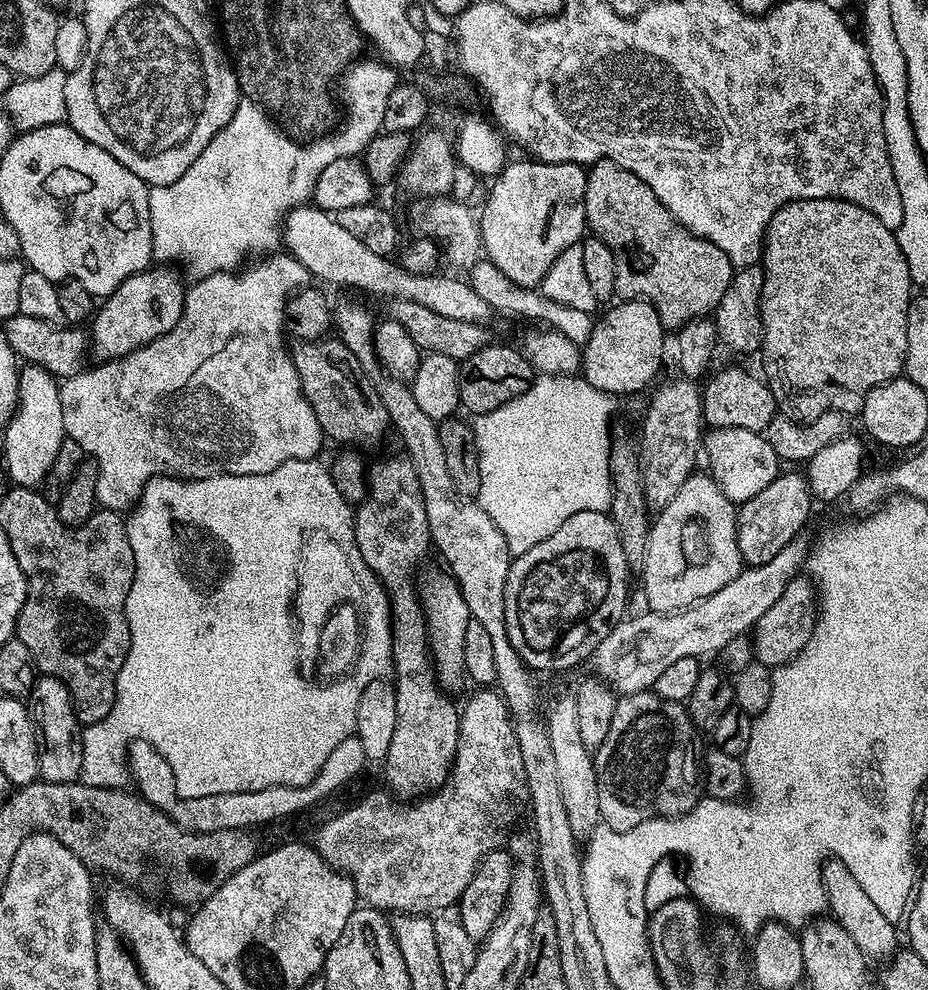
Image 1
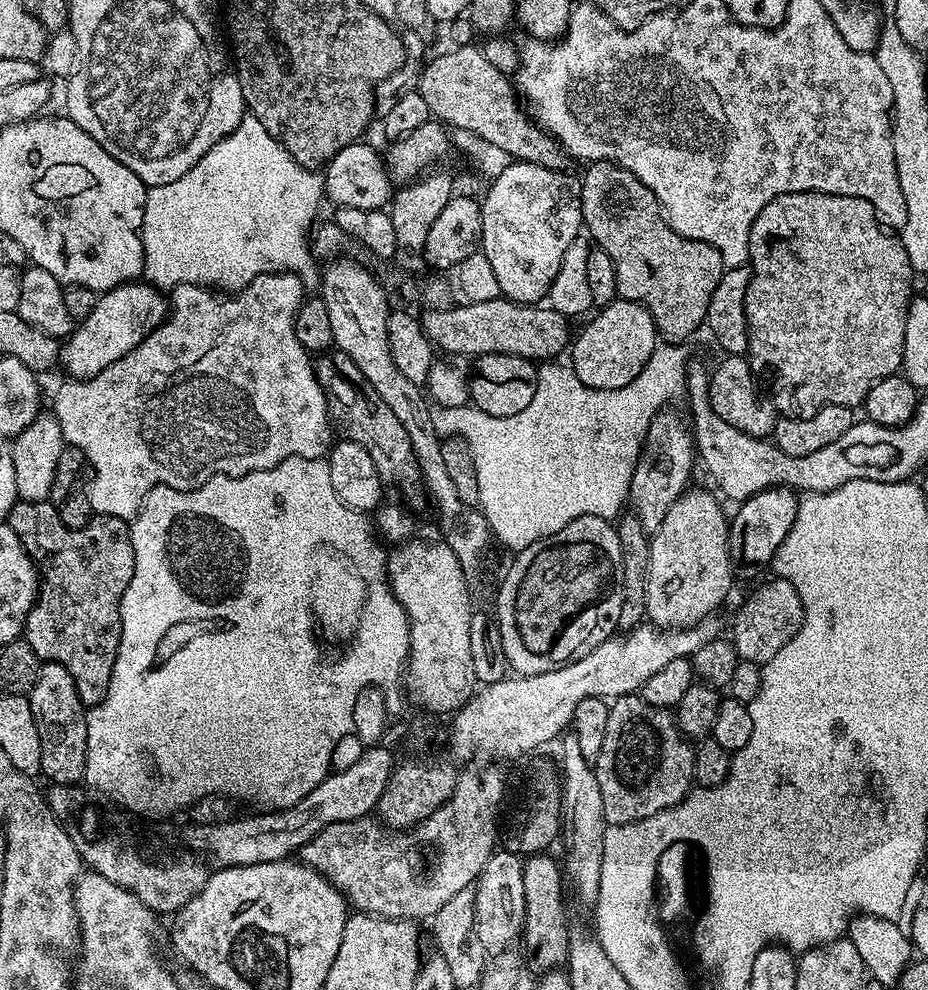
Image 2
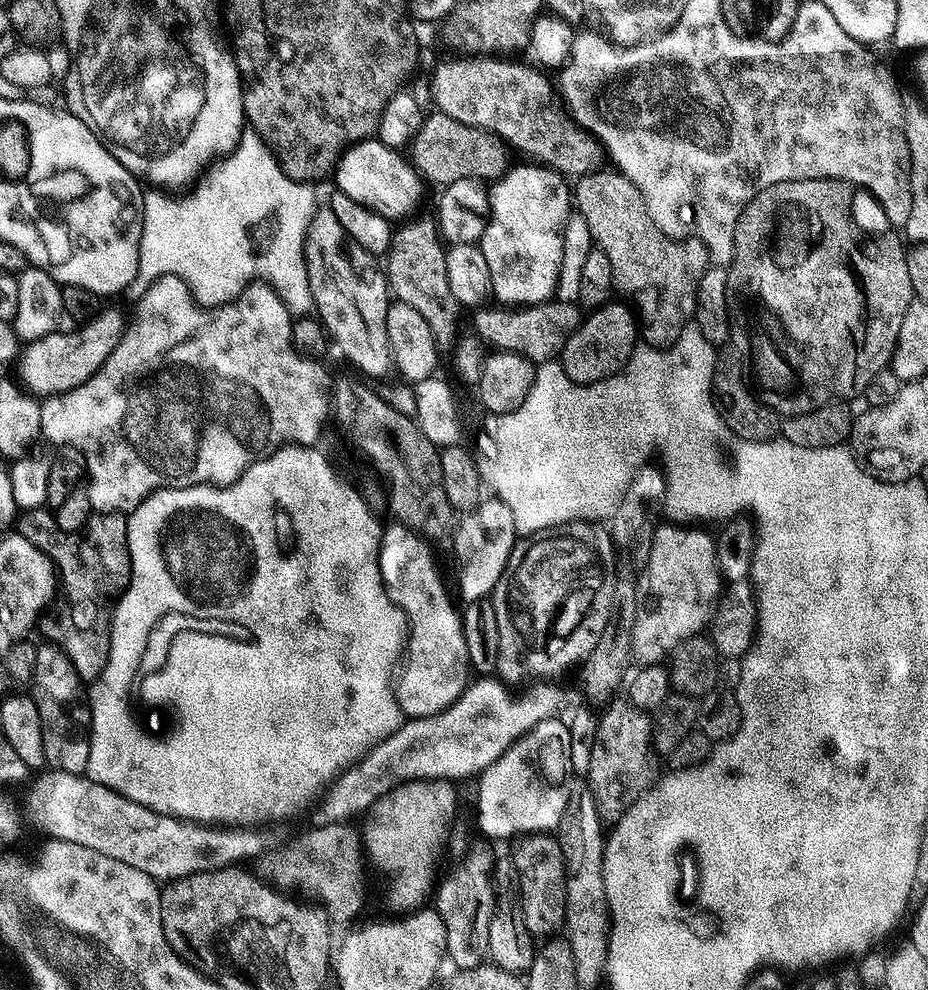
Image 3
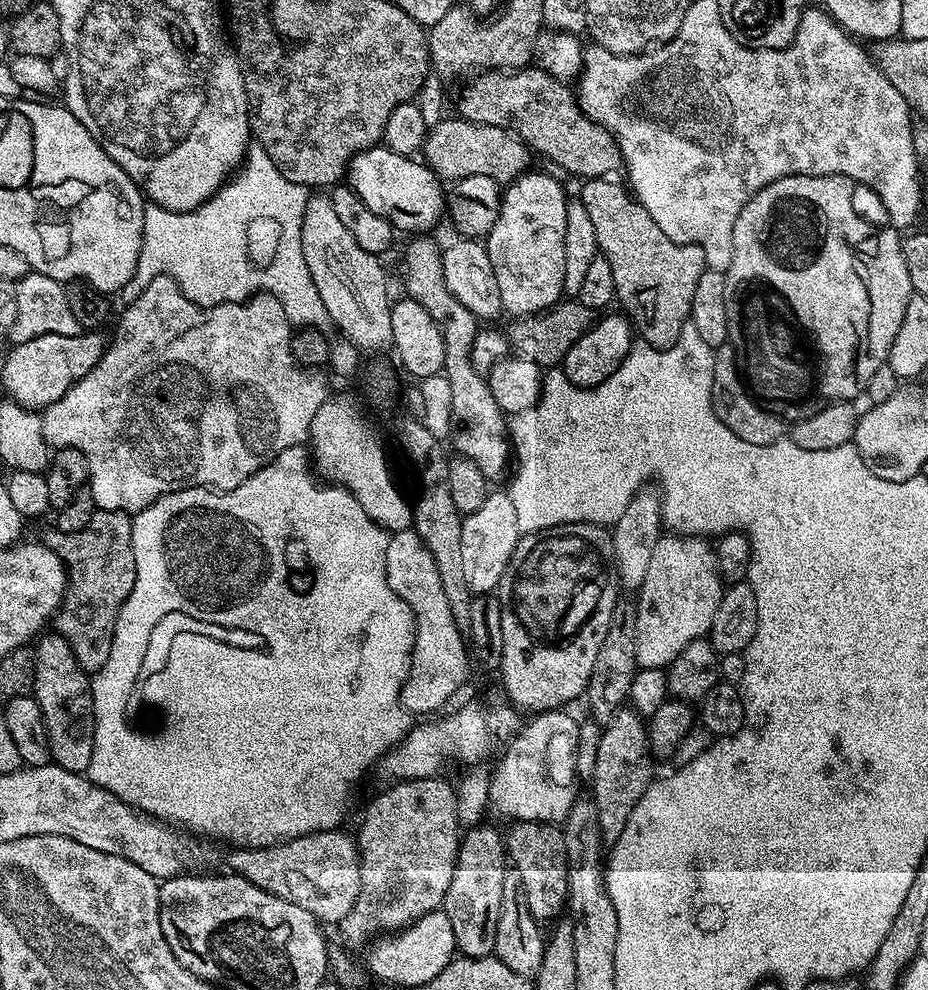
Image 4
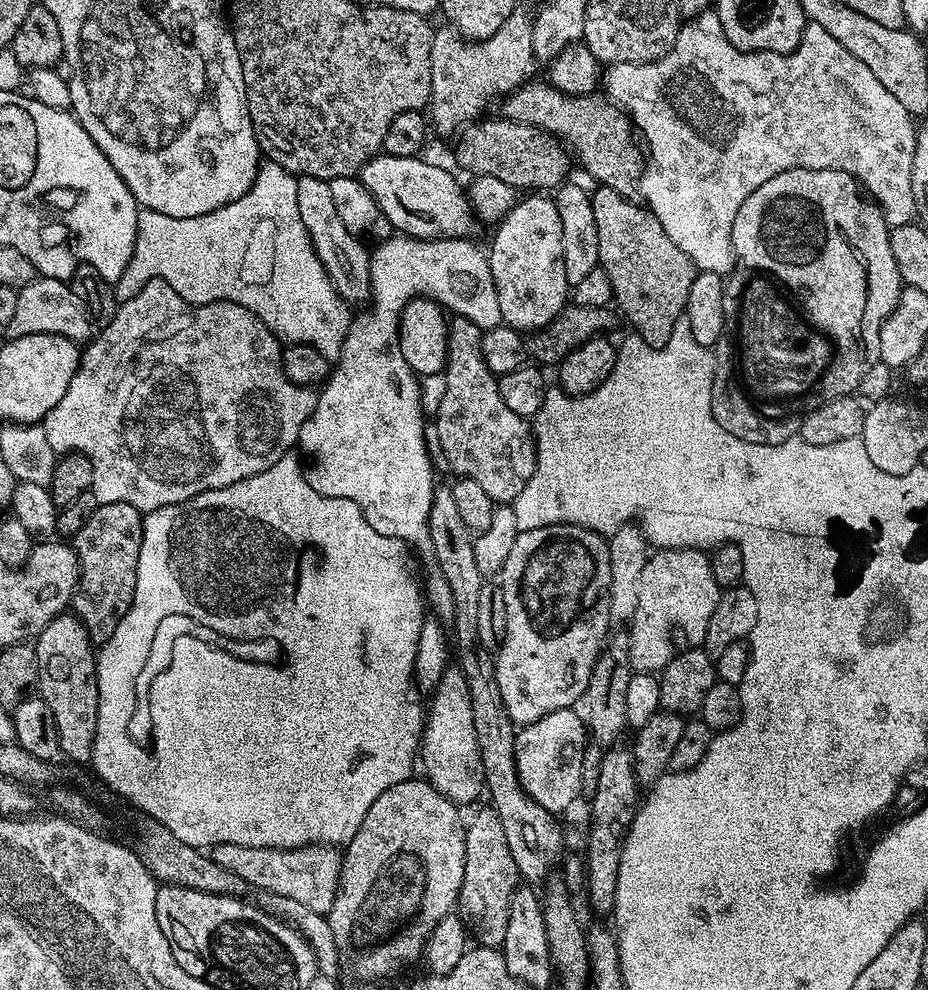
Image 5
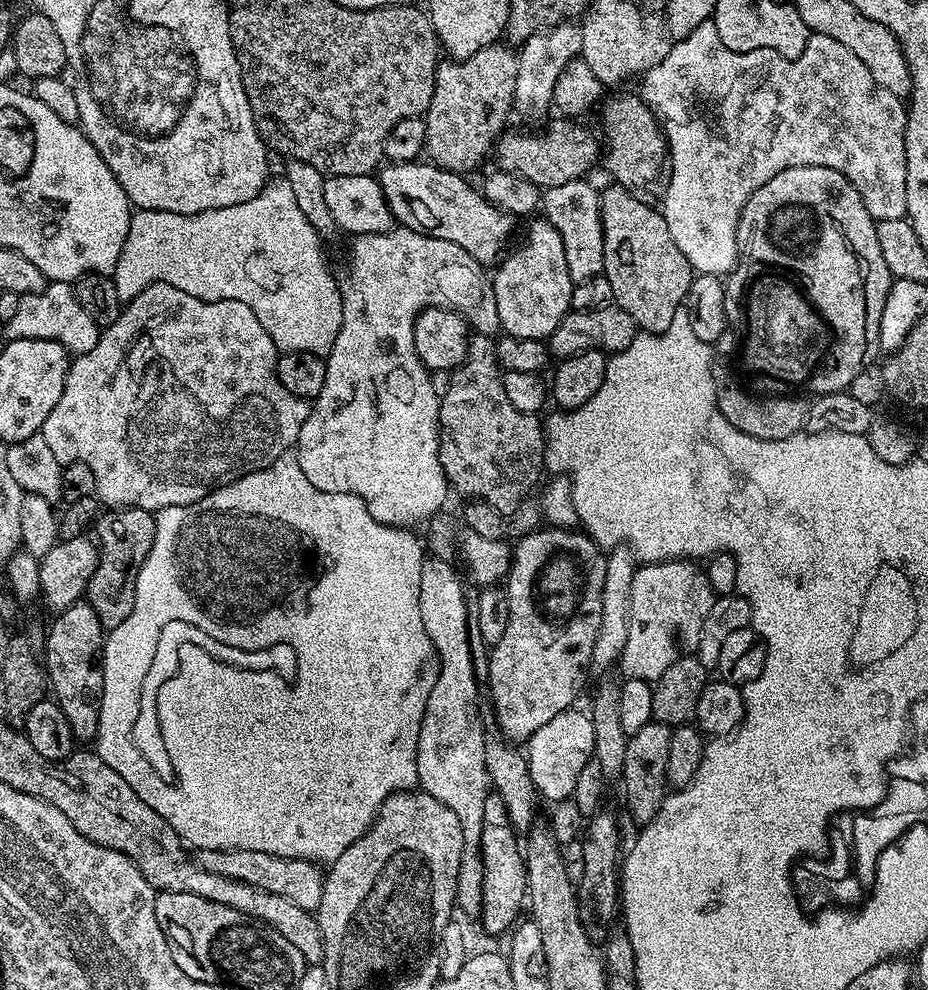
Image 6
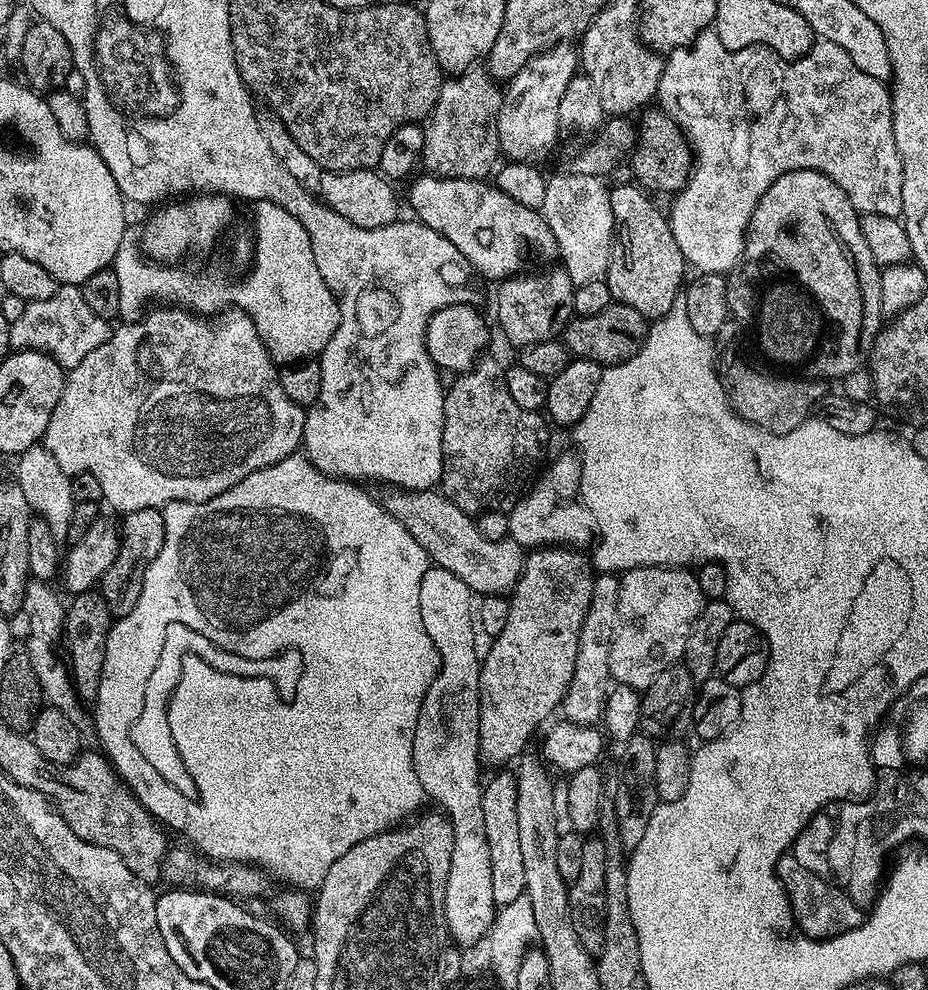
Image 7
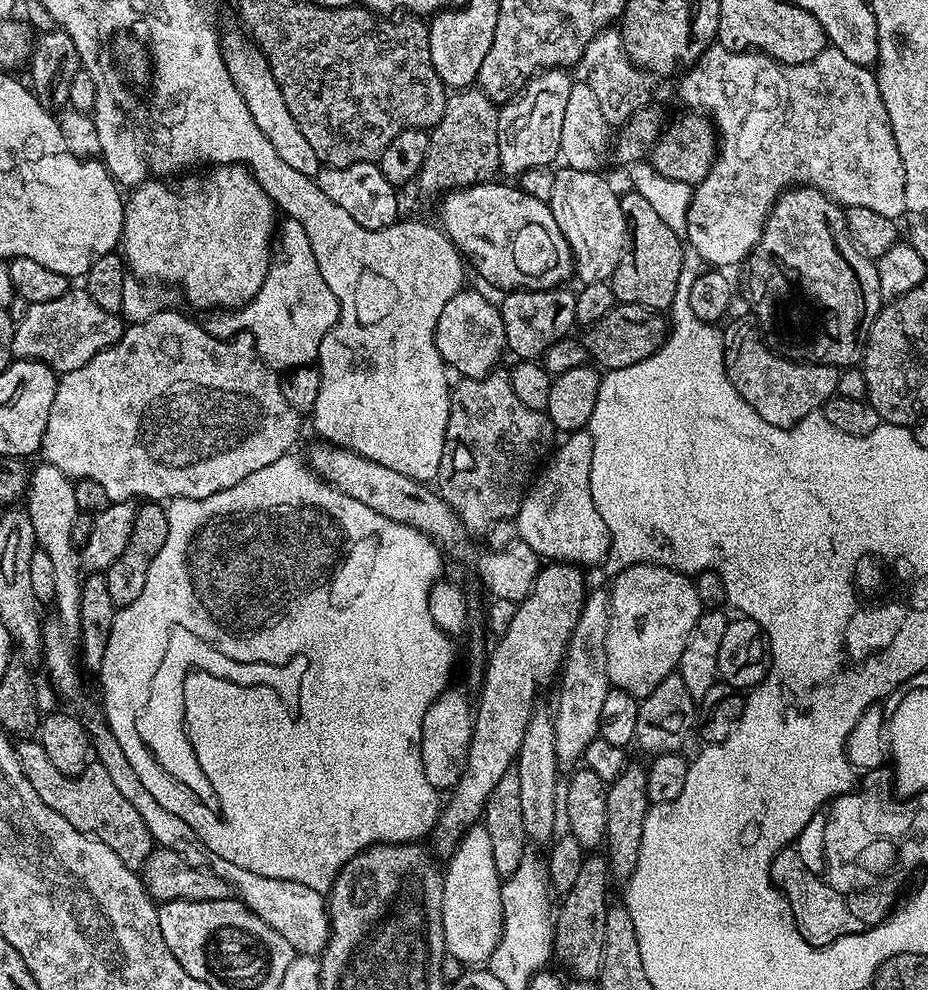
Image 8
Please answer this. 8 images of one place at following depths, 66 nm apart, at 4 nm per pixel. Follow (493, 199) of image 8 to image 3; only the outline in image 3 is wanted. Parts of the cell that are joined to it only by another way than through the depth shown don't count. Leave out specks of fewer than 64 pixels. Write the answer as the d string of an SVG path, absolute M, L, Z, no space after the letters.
M375 138L363 140L353 148L346 149L334 169L335 191L346 194L346 198L352 198L354 202L382 214L387 220L403 221L415 211L414 204L423 194L425 185L420 173L405 157L403 160L400 156L403 155L397 149L386 146Z

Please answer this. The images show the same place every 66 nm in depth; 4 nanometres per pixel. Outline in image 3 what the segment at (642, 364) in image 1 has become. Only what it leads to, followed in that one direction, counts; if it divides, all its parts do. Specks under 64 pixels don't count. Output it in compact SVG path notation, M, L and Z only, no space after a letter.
M609 302L602 307L589 311L580 321L580 327L570 334L566 346L559 354L559 362L566 374L576 384L596 384L600 380L609 380L627 365L628 359L638 347L638 316L627 303Z

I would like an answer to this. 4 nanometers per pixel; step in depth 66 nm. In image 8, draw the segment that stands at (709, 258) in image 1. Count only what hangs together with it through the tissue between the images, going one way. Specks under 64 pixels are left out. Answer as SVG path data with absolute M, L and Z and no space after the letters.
M633 190L625 191L621 195L620 205L630 229L630 239L618 262L618 270L614 270L610 281L616 299L622 304L637 304L653 310L671 309L686 251L681 233L662 222L642 194Z

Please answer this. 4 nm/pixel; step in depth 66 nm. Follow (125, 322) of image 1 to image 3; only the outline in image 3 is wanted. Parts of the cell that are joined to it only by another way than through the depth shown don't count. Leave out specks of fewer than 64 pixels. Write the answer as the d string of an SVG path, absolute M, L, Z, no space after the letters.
M118 309L97 311L91 320L83 321L70 332L55 332L41 340L31 341L18 362L19 379L30 392L40 398L74 390L103 366L125 336L126 323L124 324L124 316Z

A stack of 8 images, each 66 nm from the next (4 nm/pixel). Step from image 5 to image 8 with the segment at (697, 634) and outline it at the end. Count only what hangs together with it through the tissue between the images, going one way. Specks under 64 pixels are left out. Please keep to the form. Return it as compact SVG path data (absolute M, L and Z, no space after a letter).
M635 564L629 568L623 568L611 581L610 595L608 597L608 609L610 610L610 622L608 623L608 633L606 634L606 670L608 671L608 683L613 688L626 690L631 696L643 698L662 682L662 678L673 675L679 669L682 650L686 650L686 638L690 638L690 630L694 630L694 622L698 622L702 605L698 598L696 581L691 575L676 572L672 568L664 568L661 564Z

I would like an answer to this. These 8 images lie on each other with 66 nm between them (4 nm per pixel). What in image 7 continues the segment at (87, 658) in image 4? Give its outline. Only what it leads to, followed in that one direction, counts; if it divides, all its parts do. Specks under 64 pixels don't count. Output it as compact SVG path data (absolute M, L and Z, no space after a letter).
M143 508L127 513L119 521L120 545L114 562L110 562L110 570L100 583L100 596L112 612L113 617L119 618L130 614L138 602L138 594L142 594L142 584L145 572L158 558L158 550L162 550L162 542L166 542L166 522L163 511L159 508Z

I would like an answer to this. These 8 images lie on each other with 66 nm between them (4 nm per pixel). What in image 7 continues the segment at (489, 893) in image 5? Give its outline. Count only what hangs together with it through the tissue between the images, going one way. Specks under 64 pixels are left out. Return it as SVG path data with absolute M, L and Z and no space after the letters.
M500 770L492 781L483 785L480 801L486 821L486 842L490 842L490 875L494 885L494 900L506 908L511 902L525 895L525 864L522 863L521 841L518 835L517 799L518 786L511 771Z

